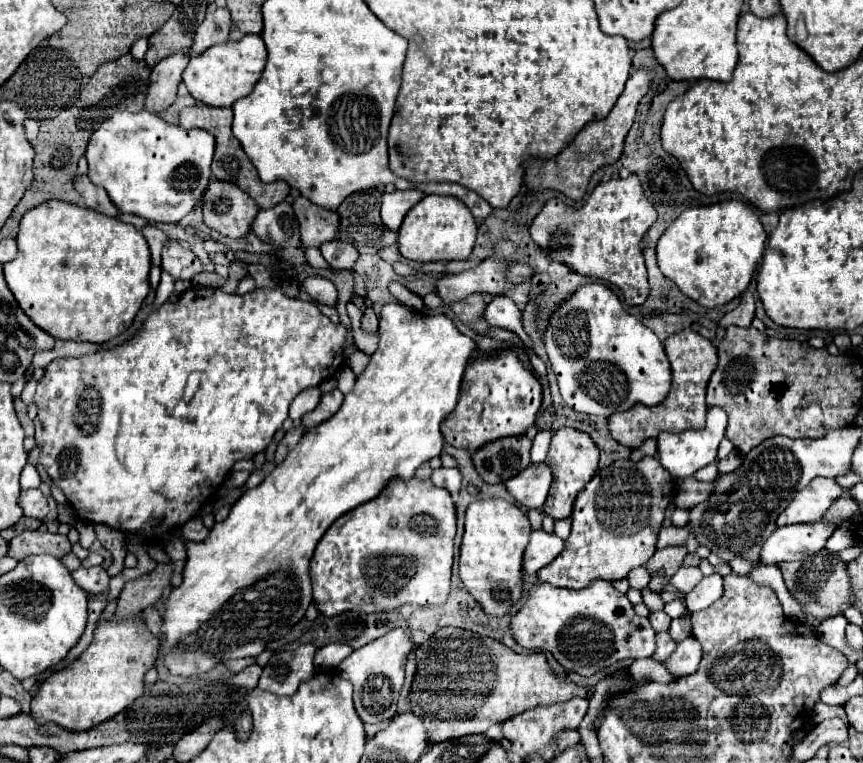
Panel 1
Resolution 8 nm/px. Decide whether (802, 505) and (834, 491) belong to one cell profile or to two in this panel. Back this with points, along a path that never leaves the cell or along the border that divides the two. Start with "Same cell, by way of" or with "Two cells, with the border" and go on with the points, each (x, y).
Same cell, by way of (818, 496)

